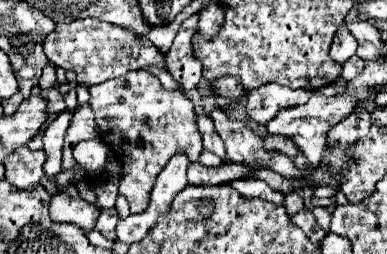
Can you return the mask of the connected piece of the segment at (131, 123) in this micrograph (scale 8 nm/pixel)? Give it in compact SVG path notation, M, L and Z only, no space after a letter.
M146 70L128 72L90 88L88 106L96 114L102 140L116 152L114 156L122 164L120 194L126 196L132 214L148 208L154 180L176 152L186 152L194 162L204 150L192 102L182 90L162 88L160 80Z

